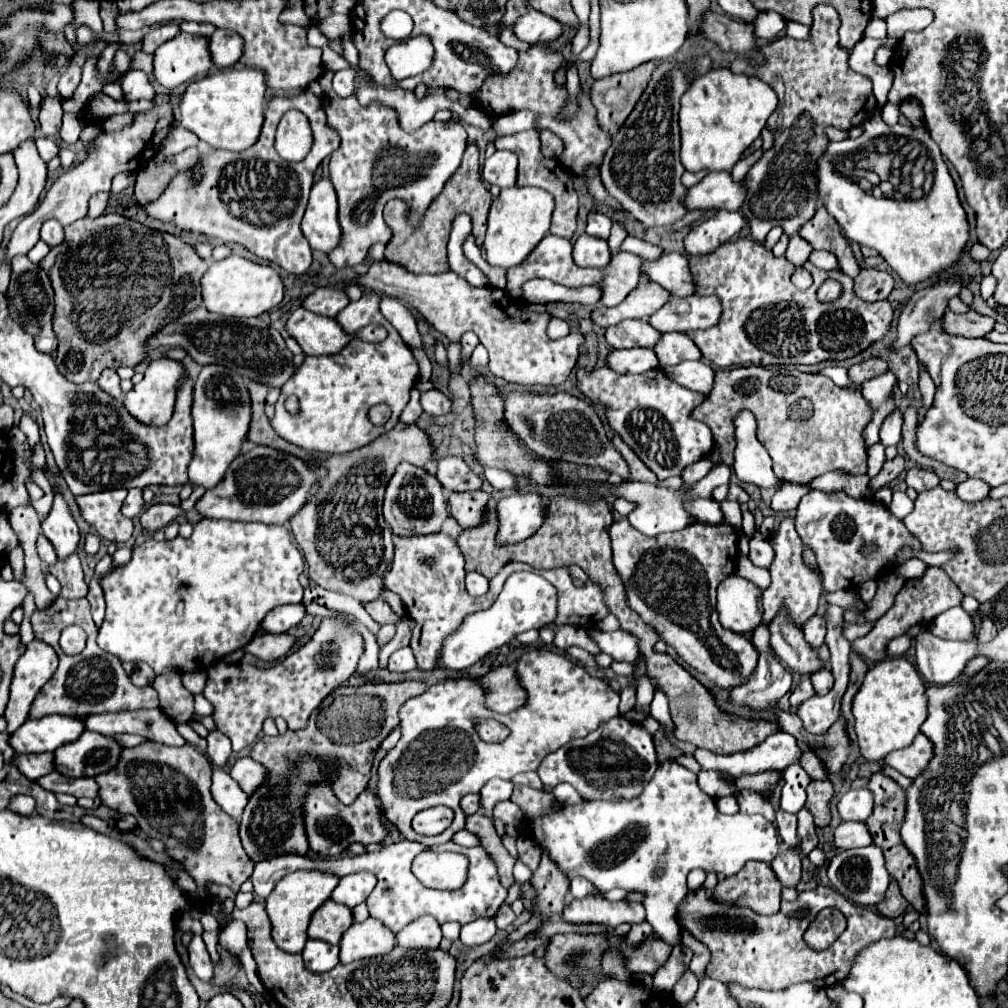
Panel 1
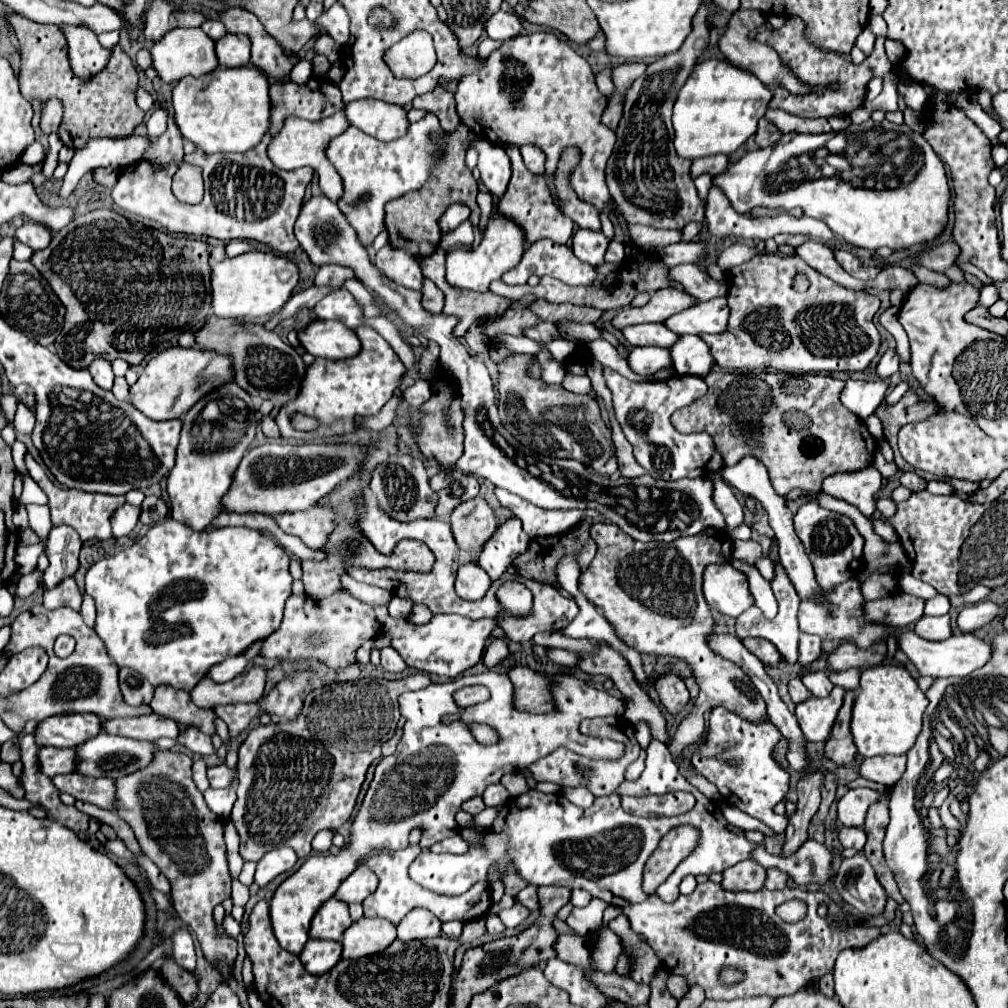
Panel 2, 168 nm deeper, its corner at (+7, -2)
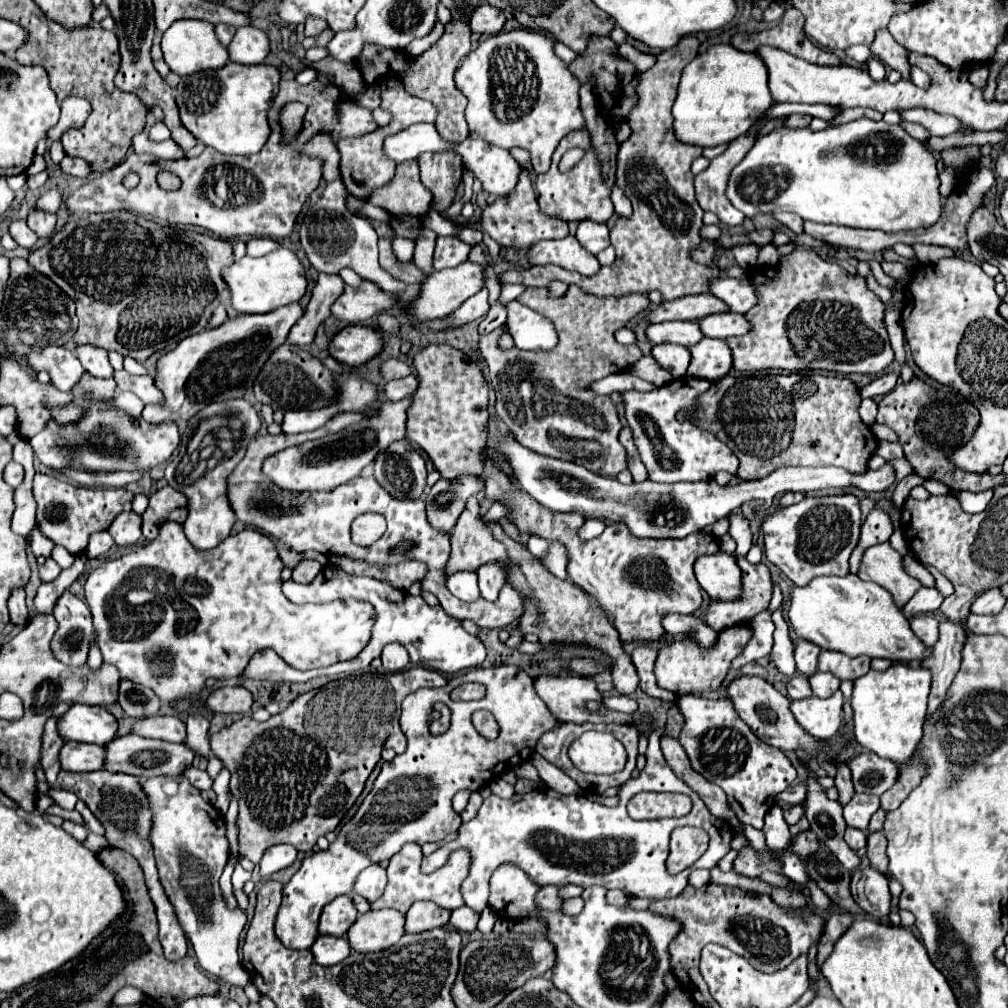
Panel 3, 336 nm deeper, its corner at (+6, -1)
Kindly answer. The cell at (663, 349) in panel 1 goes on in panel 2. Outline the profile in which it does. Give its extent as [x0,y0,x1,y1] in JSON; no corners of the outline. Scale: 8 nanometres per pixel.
[670,336,714,378]

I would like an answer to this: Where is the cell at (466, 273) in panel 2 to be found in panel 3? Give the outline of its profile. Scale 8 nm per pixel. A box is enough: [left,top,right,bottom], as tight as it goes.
[409,261,485,319]

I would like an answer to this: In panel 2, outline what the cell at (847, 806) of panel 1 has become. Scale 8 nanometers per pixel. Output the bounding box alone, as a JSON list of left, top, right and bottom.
[838,788,882,826]

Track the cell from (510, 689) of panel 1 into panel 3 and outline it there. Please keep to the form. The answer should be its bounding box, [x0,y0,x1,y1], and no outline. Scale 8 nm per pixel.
[533,675,601,723]

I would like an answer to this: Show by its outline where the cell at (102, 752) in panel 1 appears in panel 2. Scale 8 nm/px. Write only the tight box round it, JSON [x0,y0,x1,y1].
[76,732,158,778]

